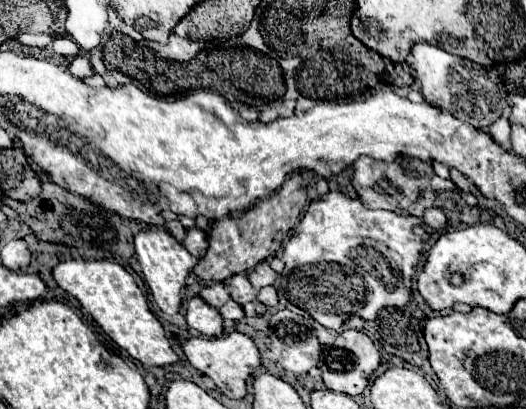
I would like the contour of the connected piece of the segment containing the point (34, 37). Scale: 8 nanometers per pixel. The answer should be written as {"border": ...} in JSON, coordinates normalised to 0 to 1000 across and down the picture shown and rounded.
{"border":[[[87,78],[84,83],[34,83],[30,98],[49,112],[65,112],[65,117],[95,117],[99,108],[99,88]]]}

